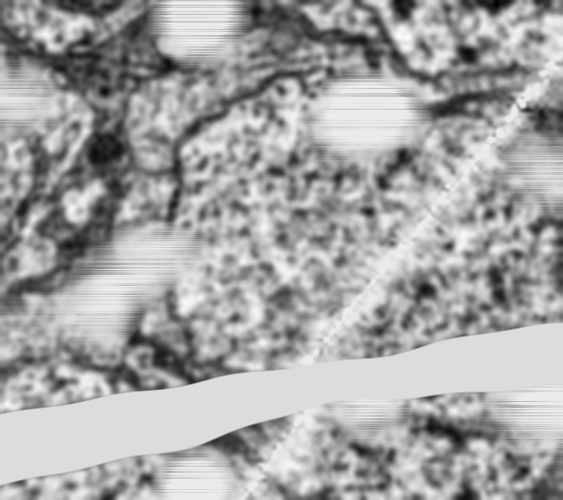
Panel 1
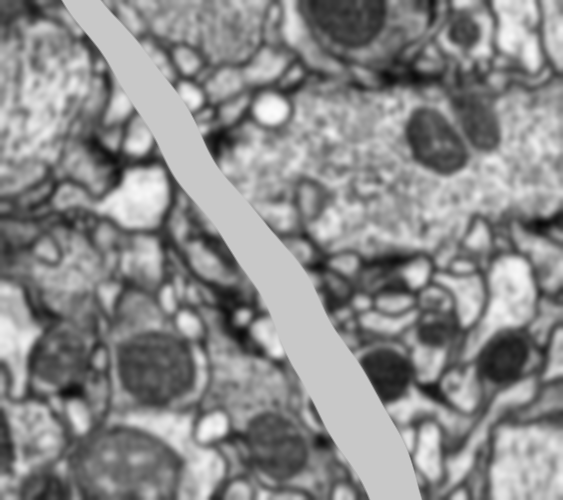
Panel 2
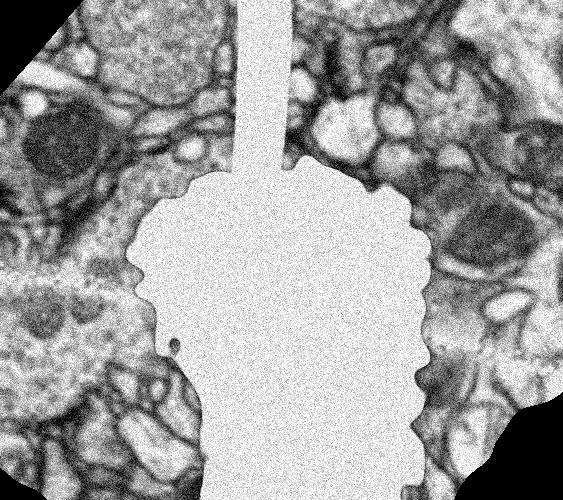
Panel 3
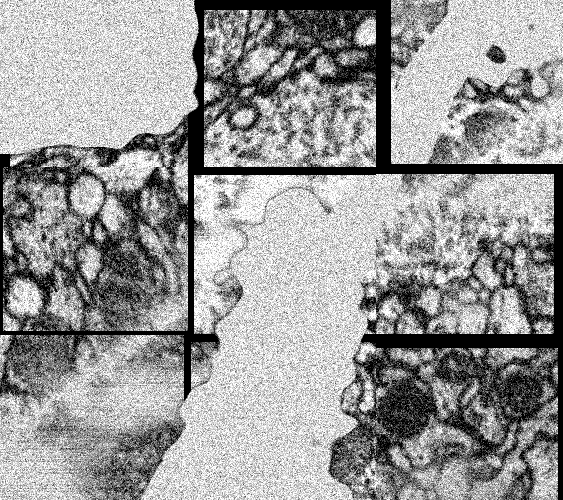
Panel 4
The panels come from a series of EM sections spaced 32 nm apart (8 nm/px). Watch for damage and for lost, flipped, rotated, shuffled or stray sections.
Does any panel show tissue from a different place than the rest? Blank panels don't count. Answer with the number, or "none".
1

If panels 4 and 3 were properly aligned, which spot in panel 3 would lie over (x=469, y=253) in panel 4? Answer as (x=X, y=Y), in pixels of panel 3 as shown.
(x=125, y=362)

